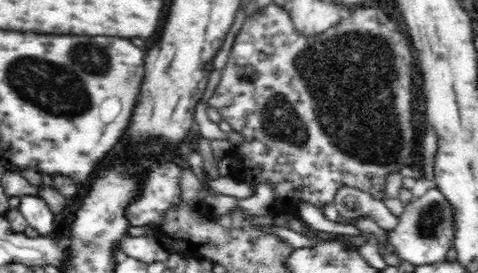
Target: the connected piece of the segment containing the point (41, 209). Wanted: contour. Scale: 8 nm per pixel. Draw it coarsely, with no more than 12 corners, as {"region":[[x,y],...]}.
{"region":[[39,195],[18,208],[39,236],[57,233],[53,211]]}

